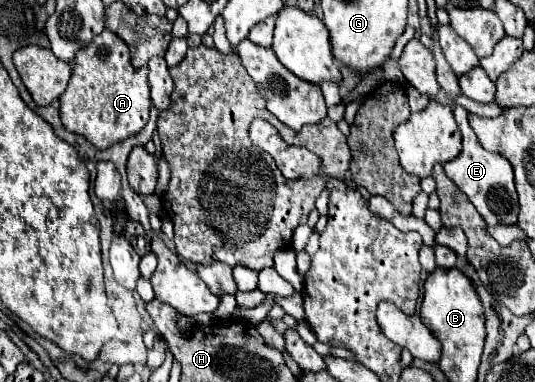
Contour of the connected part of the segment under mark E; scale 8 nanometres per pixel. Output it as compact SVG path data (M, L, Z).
M455 107L453 115L459 125L459 131L463 135L463 149L453 161L447 161L443 165L447 177L469 197L469 201L475 205L475 209L483 215L483 219L489 225L517 223L519 203L517 203L517 191L515 191L511 163L501 153L493 153L493 151L487 151L481 147L477 135L473 133L473 129L469 125L469 119L467 119L469 113L463 107Z

